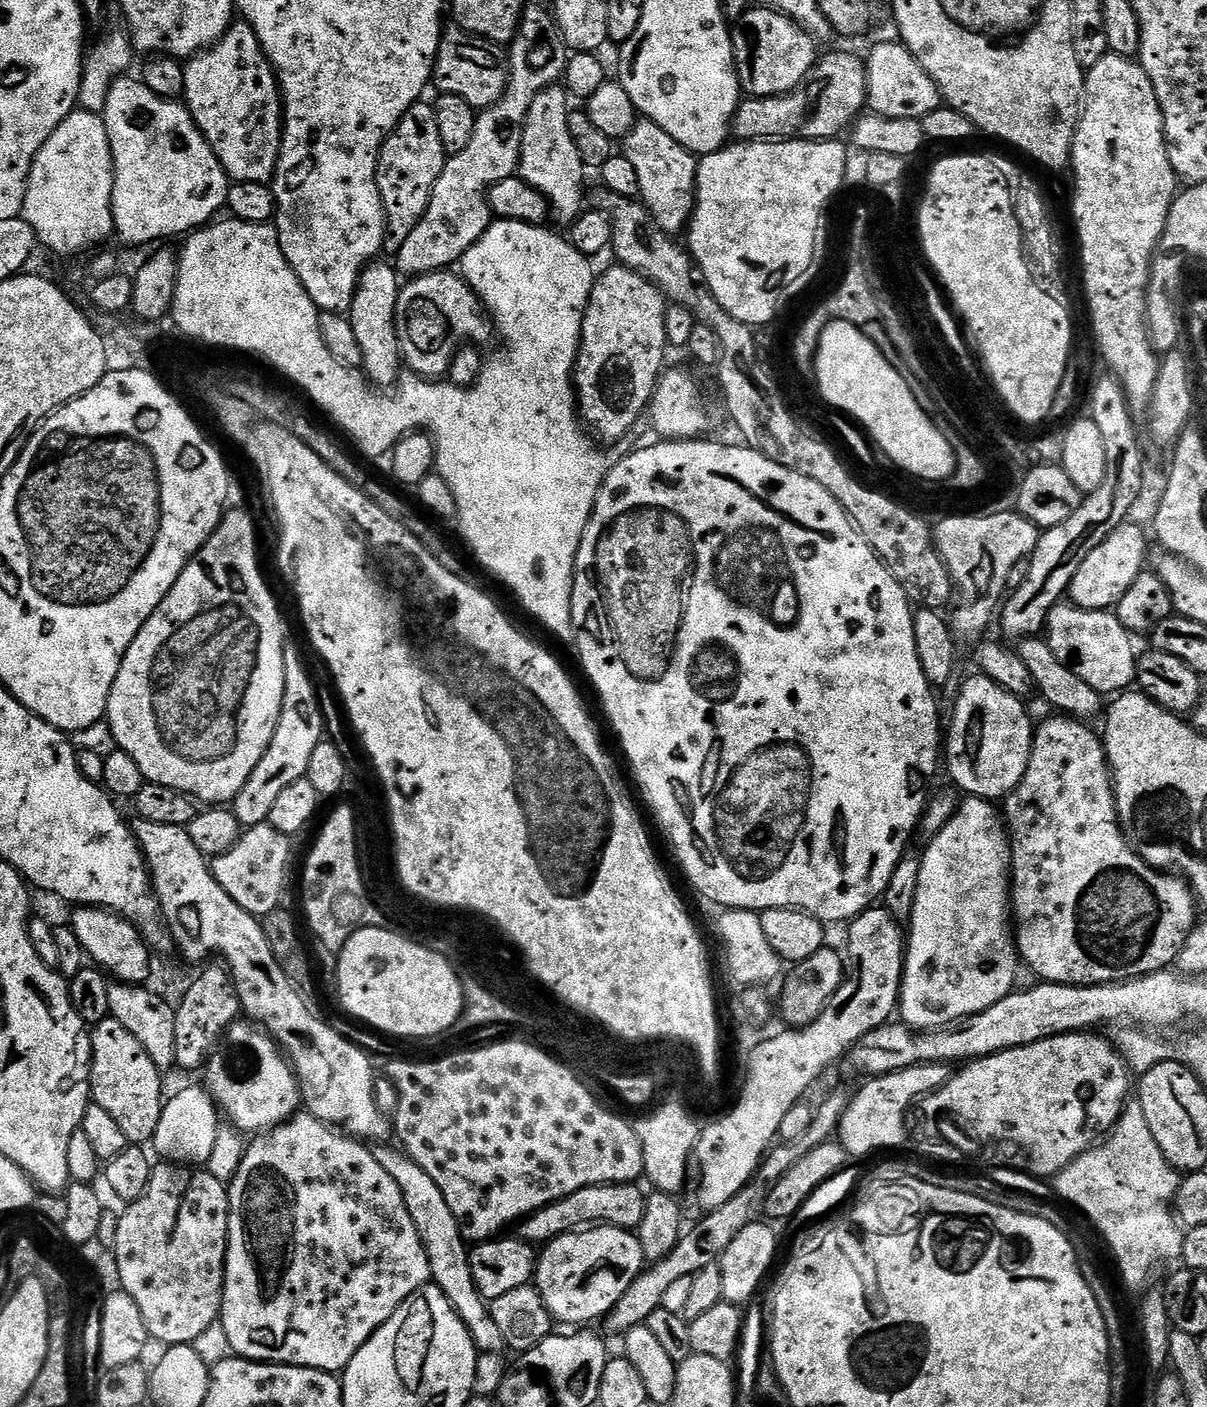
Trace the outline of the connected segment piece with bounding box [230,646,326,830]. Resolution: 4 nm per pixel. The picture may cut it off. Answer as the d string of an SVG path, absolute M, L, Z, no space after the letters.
M292 646L284 649L284 697L282 698L282 714L278 718L278 726L274 738L270 738L270 746L266 754L262 754L262 762L254 766L254 774L246 778L246 786L231 801L230 810L238 818L241 829L247 830L267 824L270 810L274 802L294 782L305 779L310 766L310 757L325 739L324 712L320 709L320 700L316 697L316 688L300 661L300 652Z

